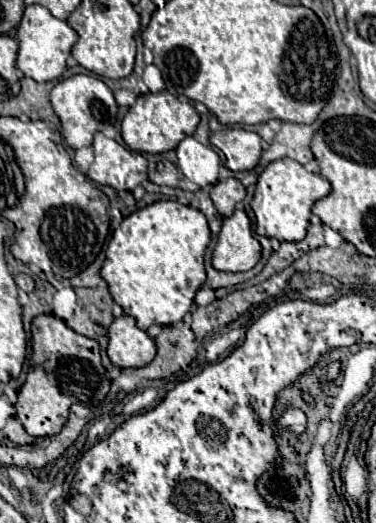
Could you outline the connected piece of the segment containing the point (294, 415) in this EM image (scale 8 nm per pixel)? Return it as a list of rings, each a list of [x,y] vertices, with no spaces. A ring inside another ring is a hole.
[[[291,407],[284,415],[282,415],[280,425],[284,427],[284,430],[301,434],[307,427],[307,417],[299,408]]]

